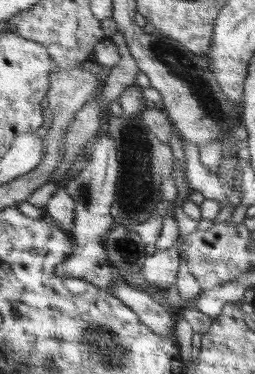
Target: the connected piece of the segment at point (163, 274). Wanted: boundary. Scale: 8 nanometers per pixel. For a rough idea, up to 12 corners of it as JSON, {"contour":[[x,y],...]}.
{"contour":[[175,244],[155,250],[141,275],[149,283],[175,284],[179,259]]}

